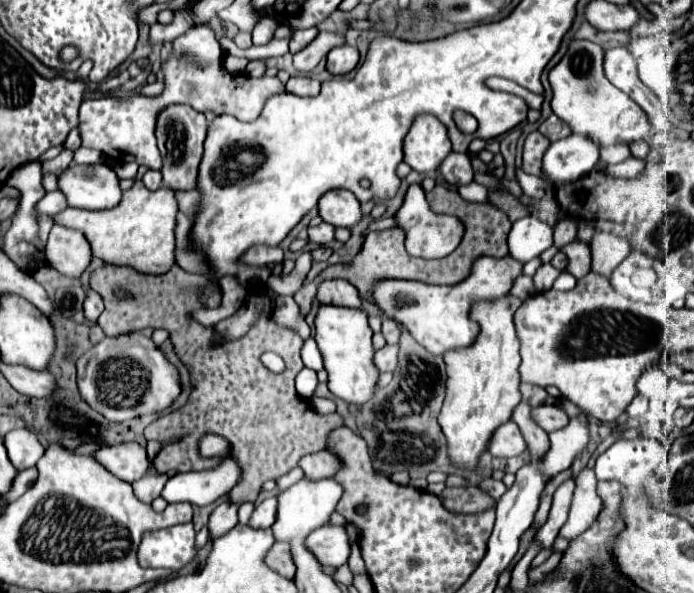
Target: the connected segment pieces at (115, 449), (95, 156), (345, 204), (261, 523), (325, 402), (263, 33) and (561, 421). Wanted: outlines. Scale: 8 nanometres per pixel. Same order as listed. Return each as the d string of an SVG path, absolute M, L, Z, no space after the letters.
M120 443L120 445L104 445L94 457L118 479L126 483L134 483L148 471L148 455L146 447L138 443Z
M80 147L74 153L74 161L70 165L90 165L90 163L102 163L102 153L96 153L94 149Z
M332 189L318 201L320 217L334 227L352 227L362 219L360 201L346 189Z
M276 497L264 499L260 505L256 505L252 519L250 519L250 527L256 527L256 529L272 527L276 521L276 505L278 505Z
M312 397L310 405L314 405L314 409L320 409L320 413L334 413L336 411L336 403L330 399L322 399L322 397Z
M262 17L262 21L254 27L254 31L252 31L252 43L254 45L264 45L264 43L268 43L272 37L274 37L274 29L278 27L278 21L274 21L274 19L270 19L270 17Z
M542 405L542 407L534 407L532 409L532 419L536 421L538 427L542 427L546 433L552 433L552 431L558 431L562 427L568 425L568 415L556 407L556 405Z

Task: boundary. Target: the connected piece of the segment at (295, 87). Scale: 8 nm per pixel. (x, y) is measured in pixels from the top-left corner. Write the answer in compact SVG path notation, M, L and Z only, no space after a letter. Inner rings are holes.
M292 77L286 83L286 93L302 95L302 97L314 97L320 93L320 81L308 79L308 77Z

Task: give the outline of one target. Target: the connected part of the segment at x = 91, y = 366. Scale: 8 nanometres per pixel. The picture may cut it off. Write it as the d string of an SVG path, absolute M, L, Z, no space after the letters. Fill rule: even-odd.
M106 337L76 363L78 389L84 401L108 421L128 421L142 415L162 415L180 393L178 371L166 361L150 337Z

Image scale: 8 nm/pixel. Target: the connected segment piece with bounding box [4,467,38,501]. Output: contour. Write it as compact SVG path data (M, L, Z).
M36 467L26 469L26 471L20 471L20 473L16 475L16 481L14 481L10 493L8 493L4 499L6 499L6 501L14 501L14 499L22 497L22 495L26 493L26 489L36 483L36 479L38 479L38 469L36 469Z

